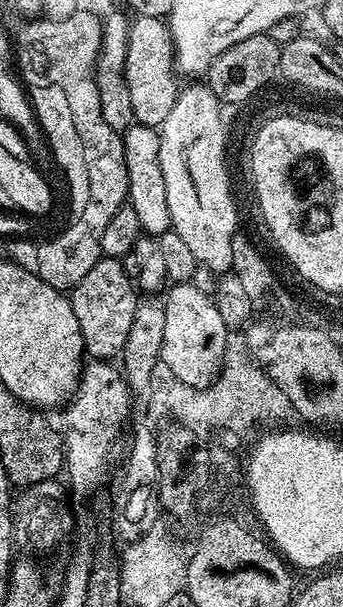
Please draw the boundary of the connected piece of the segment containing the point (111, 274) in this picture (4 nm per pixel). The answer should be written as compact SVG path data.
M102 257L95 265L91 265L87 277L73 287L71 302L75 309L75 321L79 321L79 333L83 333L86 352L94 360L109 361L114 358L112 355L117 357L122 354L139 304L137 295L139 291L134 280L124 272L117 257Z

